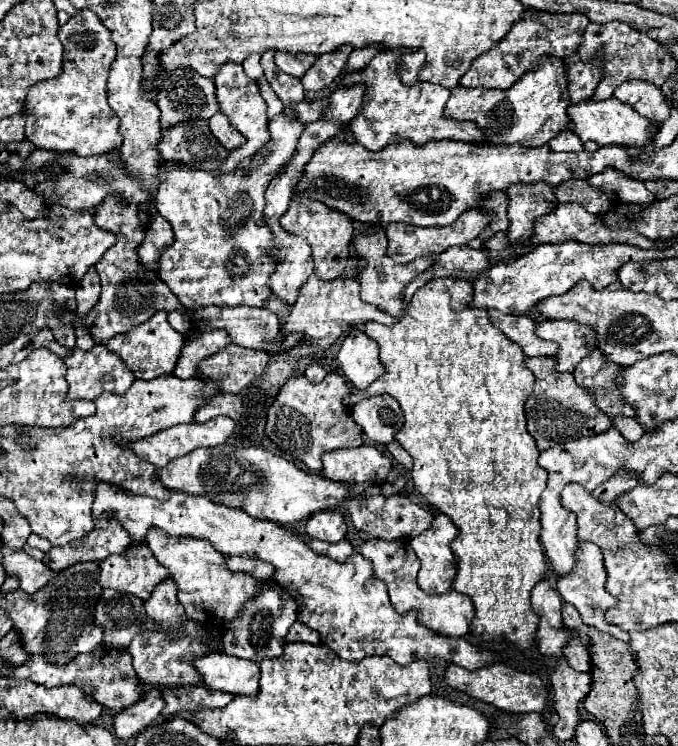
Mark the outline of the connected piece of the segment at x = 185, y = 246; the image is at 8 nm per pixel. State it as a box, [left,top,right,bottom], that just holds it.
[155,115,305,311]

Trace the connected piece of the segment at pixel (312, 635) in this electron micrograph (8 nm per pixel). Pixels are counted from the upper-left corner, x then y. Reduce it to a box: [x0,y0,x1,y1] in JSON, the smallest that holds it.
[287,621,319,643]

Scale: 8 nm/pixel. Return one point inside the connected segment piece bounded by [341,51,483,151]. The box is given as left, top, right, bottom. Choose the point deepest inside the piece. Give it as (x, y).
(393, 111)

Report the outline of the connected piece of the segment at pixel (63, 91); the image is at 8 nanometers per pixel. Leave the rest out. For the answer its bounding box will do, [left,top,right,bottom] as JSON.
[25,11,119,157]

